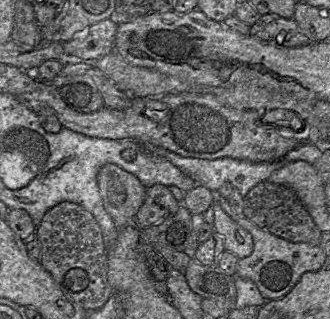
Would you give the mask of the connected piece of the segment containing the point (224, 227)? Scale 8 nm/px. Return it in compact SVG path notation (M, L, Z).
M216 202L212 204L214 212L213 229L223 239L224 250L237 258L249 256L253 251L251 234L233 221Z

